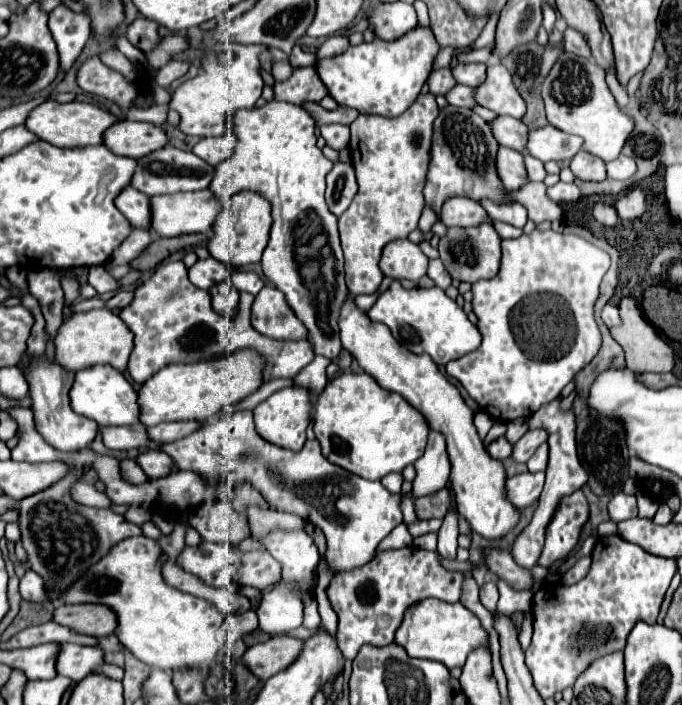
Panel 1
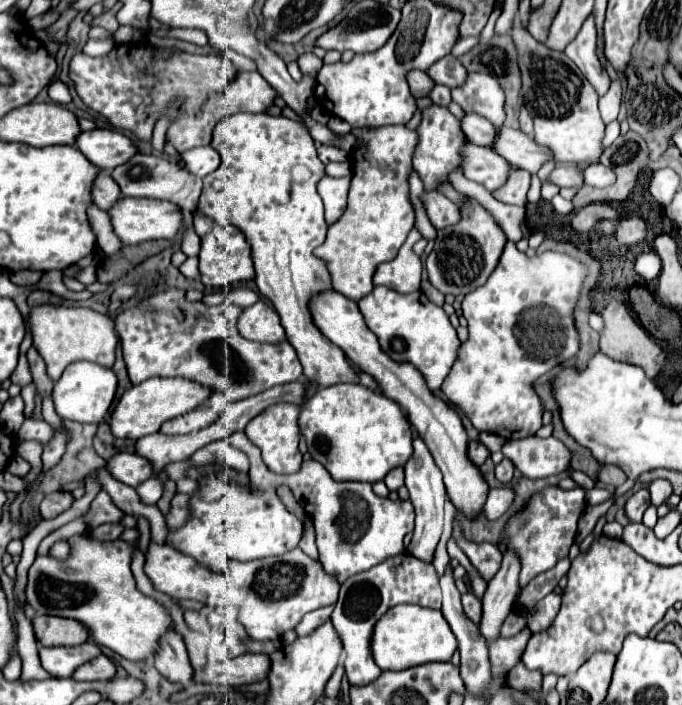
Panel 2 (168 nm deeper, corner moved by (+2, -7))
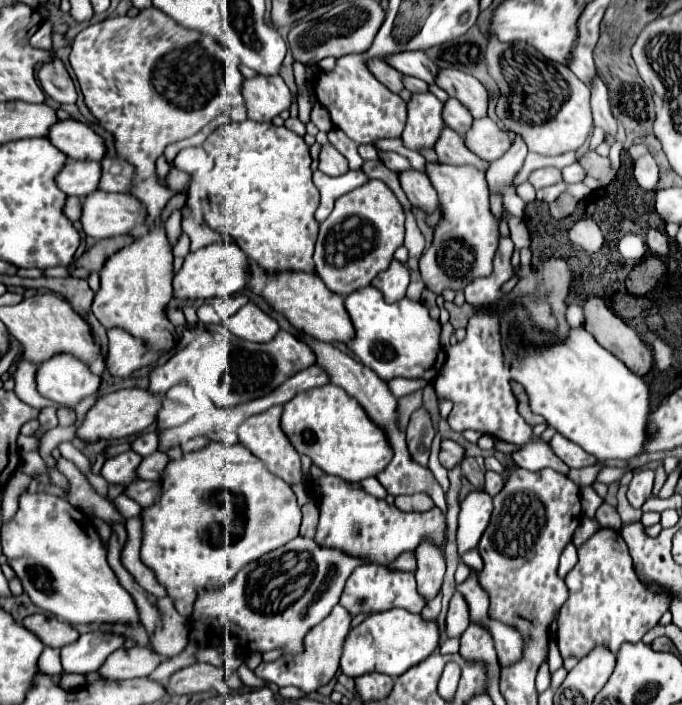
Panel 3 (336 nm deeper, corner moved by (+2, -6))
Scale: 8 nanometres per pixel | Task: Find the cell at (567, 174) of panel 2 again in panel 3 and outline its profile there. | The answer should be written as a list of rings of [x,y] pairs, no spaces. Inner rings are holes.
[[[544,167],[544,169],[534,171],[528,181],[530,181],[536,189],[546,187],[546,185],[554,185],[554,183],[562,181],[562,171],[556,169],[556,167]]]

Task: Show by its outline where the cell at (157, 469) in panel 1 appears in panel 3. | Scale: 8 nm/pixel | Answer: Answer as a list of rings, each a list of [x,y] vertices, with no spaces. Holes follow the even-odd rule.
[[[126,451],[126,453],[120,453],[112,459],[108,459],[102,467],[102,477],[108,481],[108,483],[114,483],[114,485],[122,485],[122,487],[128,487],[130,483],[134,483],[138,479],[138,465],[142,463],[142,457],[134,451]]]

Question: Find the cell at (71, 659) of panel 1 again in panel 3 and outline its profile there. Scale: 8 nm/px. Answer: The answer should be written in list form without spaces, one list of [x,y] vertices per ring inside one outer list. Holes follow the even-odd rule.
[[[120,647],[108,655],[108,659],[102,663],[102,667],[96,673],[108,679],[144,677],[144,675],[150,675],[162,663],[162,659],[164,657],[156,655],[152,649]]]

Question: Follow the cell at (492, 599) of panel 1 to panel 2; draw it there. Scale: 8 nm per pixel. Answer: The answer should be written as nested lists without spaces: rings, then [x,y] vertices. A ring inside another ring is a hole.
[[[466,592],[466,594],[462,594],[462,606],[464,606],[464,614],[474,624],[478,624],[480,616],[482,616],[482,604],[480,604],[480,600],[472,592]]]

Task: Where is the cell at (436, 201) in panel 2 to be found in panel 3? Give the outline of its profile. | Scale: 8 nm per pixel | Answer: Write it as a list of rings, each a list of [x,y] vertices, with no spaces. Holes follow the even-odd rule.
[[[414,169],[404,171],[400,173],[400,183],[414,207],[422,209],[424,213],[434,213],[438,209],[438,195],[426,173]]]

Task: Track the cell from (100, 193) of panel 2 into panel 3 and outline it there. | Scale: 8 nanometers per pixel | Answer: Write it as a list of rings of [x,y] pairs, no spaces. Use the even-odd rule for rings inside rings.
[[[68,163],[58,175],[56,183],[62,187],[66,195],[74,197],[86,197],[94,191],[100,189],[100,177],[102,177],[102,167],[100,163]]]

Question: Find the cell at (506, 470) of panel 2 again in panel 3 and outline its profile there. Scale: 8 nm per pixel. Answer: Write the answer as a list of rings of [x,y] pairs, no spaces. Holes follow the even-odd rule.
[[[486,471],[486,487],[484,489],[490,495],[498,495],[502,491],[502,487],[504,487],[504,477],[496,471]]]

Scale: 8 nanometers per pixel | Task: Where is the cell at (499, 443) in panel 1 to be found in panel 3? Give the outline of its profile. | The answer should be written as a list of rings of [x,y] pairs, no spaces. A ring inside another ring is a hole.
[[[442,441],[442,447],[440,447],[440,463],[442,467],[446,469],[454,469],[456,465],[462,463],[462,459],[466,457],[466,451],[462,445],[458,445],[456,441]]]

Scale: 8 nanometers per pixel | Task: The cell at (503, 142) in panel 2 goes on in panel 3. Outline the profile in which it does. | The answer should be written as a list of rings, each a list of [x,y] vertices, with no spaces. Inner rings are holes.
[[[476,119],[474,127],[464,135],[466,145],[470,151],[480,155],[486,161],[496,161],[500,159],[510,147],[512,147],[512,137],[506,129],[498,127],[492,119]]]

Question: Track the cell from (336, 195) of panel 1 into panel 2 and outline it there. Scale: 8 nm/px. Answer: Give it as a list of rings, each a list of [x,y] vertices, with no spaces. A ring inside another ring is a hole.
[[[324,176],[318,182],[318,194],[324,202],[324,210],[326,210],[326,222],[334,224],[344,208],[346,208],[346,196],[348,196],[348,188],[350,188],[350,176],[344,178],[332,178],[332,176]]]

